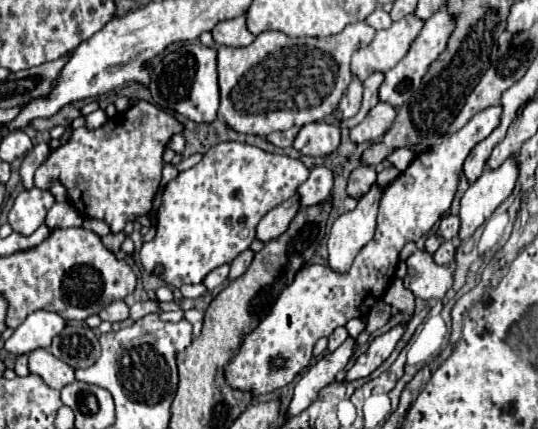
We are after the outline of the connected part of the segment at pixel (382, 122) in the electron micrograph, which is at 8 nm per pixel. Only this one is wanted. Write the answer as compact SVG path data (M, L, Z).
M377 103L367 117L351 129L351 141L353 143L365 143L365 141L379 141L385 131L391 127L395 119L395 109L389 103Z

